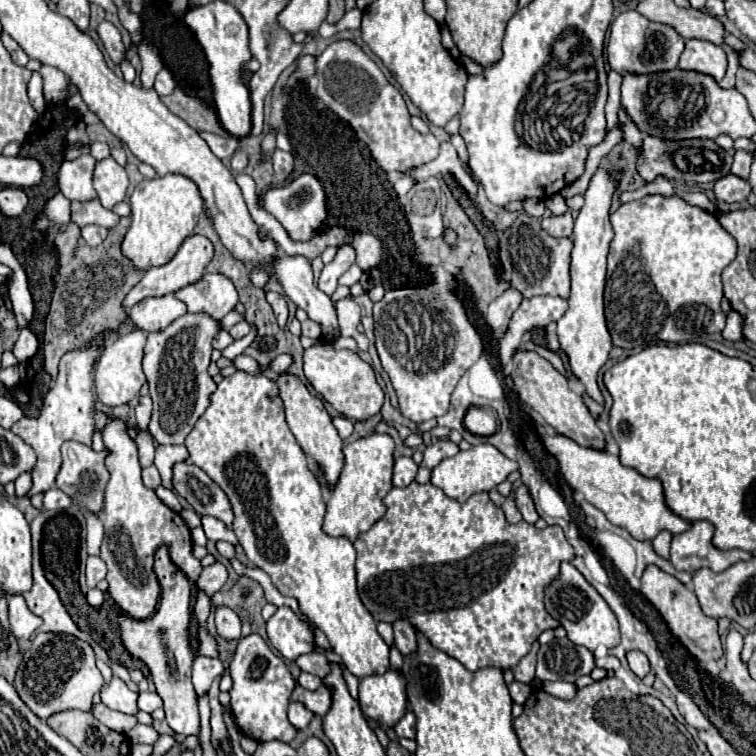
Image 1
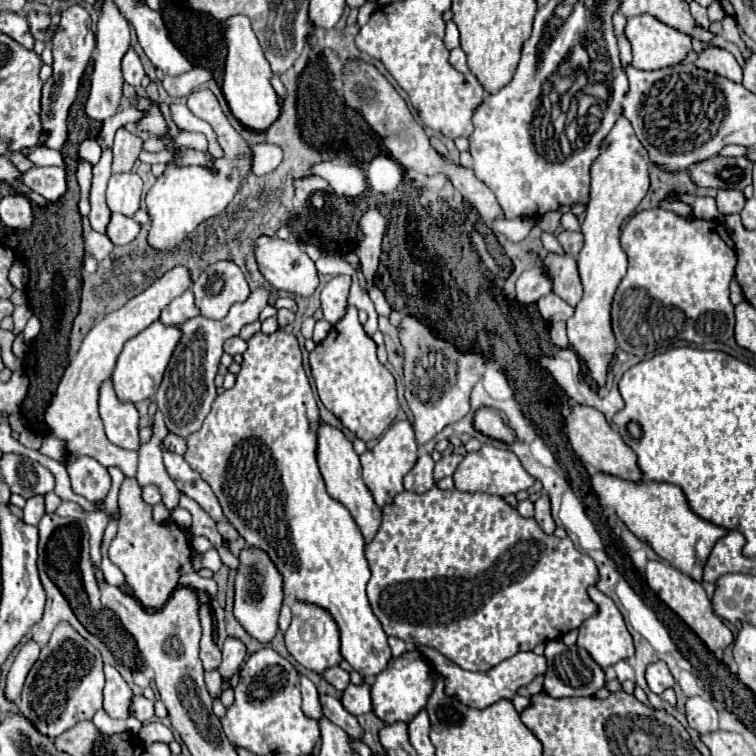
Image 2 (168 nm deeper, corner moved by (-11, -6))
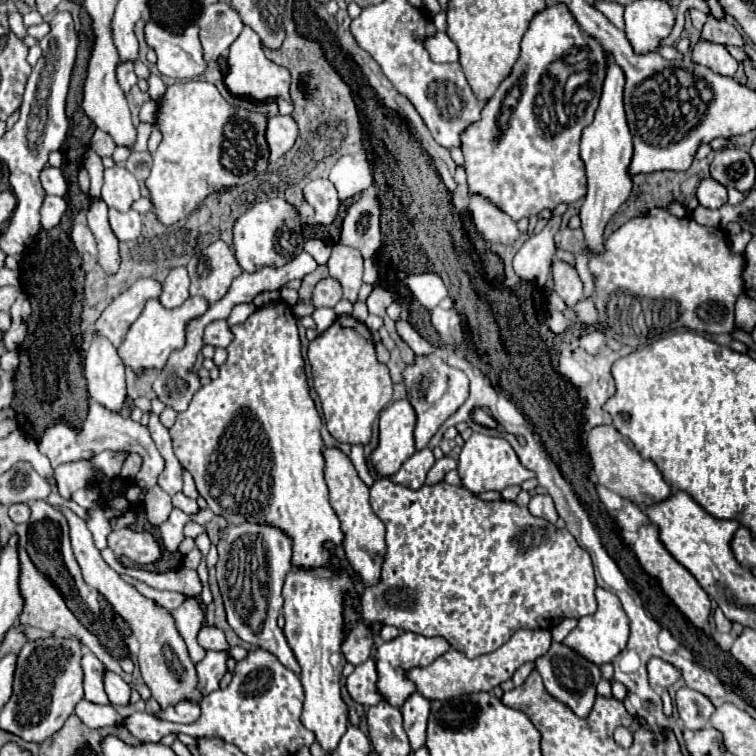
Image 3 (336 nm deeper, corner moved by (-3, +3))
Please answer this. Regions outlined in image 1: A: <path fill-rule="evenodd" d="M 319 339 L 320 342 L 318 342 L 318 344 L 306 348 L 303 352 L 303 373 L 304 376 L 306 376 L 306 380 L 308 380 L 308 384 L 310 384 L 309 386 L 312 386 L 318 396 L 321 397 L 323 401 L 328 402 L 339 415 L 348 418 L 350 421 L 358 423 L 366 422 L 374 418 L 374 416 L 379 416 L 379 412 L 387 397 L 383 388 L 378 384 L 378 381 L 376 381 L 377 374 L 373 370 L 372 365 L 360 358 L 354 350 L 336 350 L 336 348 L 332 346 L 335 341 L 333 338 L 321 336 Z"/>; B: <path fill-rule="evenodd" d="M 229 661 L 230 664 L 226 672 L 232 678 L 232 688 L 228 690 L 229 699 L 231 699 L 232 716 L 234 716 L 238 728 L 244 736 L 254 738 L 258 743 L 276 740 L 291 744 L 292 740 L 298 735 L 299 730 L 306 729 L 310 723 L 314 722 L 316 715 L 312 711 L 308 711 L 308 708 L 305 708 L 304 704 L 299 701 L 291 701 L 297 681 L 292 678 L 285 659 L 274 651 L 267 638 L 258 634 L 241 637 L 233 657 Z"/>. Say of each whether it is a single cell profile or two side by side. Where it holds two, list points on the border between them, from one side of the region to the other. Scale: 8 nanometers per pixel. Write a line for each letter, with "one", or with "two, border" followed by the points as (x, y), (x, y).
A: one
B: two, border (291, 701), (288, 704), (286, 715), (289, 722), (298, 731)

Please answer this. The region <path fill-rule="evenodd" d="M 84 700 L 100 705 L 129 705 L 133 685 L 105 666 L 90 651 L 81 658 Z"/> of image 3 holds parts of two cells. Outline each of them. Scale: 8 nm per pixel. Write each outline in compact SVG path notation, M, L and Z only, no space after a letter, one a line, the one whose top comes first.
M85 651L81 658L80 668L83 668L84 700L100 705L110 705L103 686L105 666L90 651Z
M104 670L103 686L110 704L113 706L125 706L130 704L129 698L133 685L128 684L121 676L117 675L117 673L110 670Z

